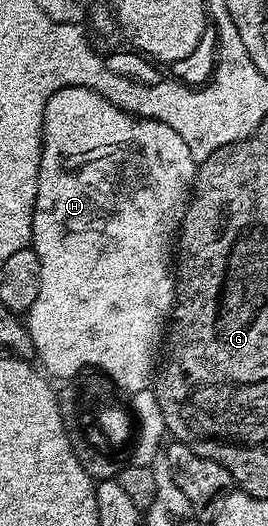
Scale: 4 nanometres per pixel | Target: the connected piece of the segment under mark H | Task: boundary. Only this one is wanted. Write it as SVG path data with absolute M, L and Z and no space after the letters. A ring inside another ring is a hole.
M84 85L65 87L47 100L43 116L43 150L39 164L39 186L31 224L31 245L41 263L41 291L37 291L37 303L33 303L31 310L25 314L25 324L33 339L38 364L52 378L71 379L87 370L98 371L114 381L116 386L127 395L146 389L152 384L157 354L168 332L169 318L175 308L176 274L173 272L173 242L180 232L187 205L191 202L196 172L197 163L185 139L181 139L181 135L177 135L177 131L173 131L173 127L165 123L148 121L146 117L136 117L133 113L125 113L113 103L109 103L109 99L105 99L97 91Z

